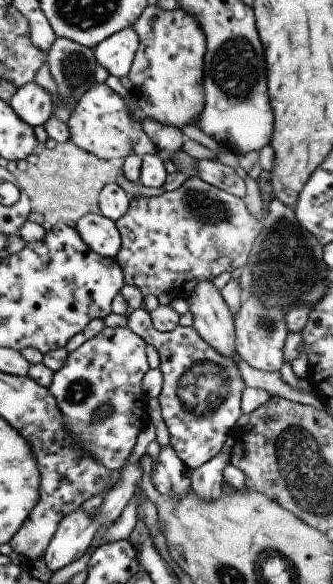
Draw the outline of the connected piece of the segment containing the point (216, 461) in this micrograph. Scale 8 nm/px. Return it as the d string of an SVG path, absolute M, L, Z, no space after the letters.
M220 451L219 455L215 455L211 461L192 470L193 493L206 502L221 498L224 480L223 469L227 463L230 463L230 453Z

